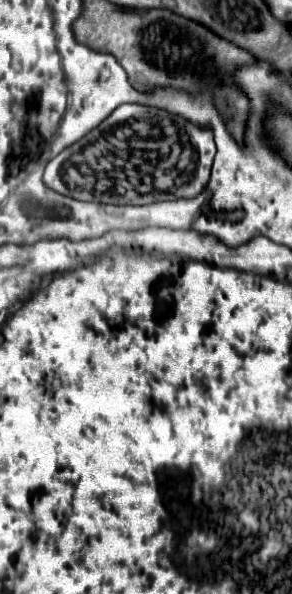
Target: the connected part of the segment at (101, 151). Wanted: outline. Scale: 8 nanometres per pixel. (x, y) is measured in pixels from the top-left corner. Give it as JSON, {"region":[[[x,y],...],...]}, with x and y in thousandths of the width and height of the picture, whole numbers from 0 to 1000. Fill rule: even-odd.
{"region":[[[421,175],[318,215],[277,239],[229,246],[154,283],[147,306],[202,327],[264,337],[325,337],[366,343],[517,343],[538,337],[675,330],[716,306],[716,290],[736,263],[736,236],[716,215],[675,215],[654,202],[599,195],[565,182],[497,175]]]}

